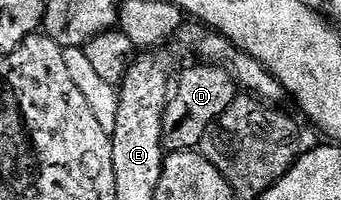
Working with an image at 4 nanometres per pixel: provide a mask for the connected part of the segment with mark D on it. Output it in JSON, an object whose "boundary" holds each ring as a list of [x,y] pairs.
{"boundary":[[[202,65],[187,67],[178,72],[173,83],[173,90],[163,114],[163,149],[164,152],[194,151],[205,137],[209,125],[233,105],[237,97],[235,76],[223,65]]]}

